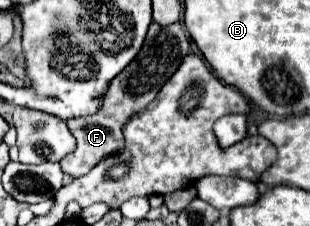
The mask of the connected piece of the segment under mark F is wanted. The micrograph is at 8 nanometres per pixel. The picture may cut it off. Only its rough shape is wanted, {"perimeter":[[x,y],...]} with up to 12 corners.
{"perimeter":[[152,22],[102,110],[72,118],[76,150],[60,166],[84,176],[124,148],[122,124],[144,110],[190,52],[180,22]]}

